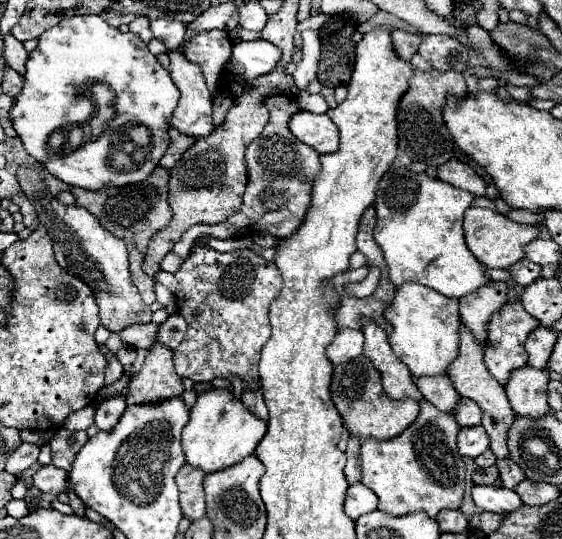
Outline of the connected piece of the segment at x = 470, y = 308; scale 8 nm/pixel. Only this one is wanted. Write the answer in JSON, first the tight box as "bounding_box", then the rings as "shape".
{"bounding_box":[459,282,507,346],"shape":[[[493,282],[491,286],[479,288],[479,292],[473,292],[471,296],[463,296],[459,300],[461,308],[461,320],[463,326],[479,340],[479,344],[487,346],[487,326],[493,316],[503,304],[507,302],[507,284],[505,282]]]}

